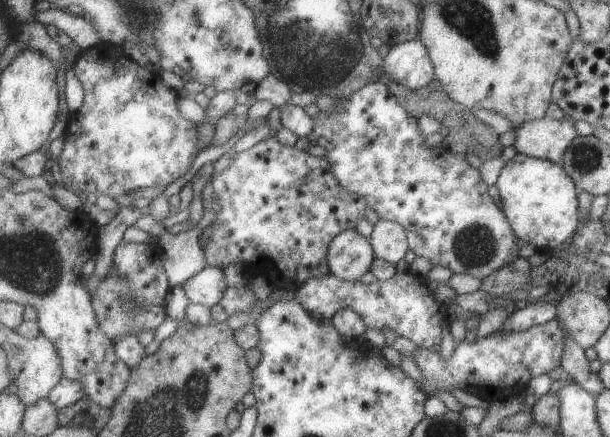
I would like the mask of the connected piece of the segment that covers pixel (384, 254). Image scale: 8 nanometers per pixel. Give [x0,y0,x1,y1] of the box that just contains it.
[368,218,409,265]

